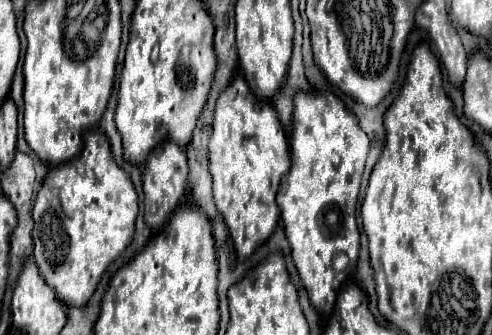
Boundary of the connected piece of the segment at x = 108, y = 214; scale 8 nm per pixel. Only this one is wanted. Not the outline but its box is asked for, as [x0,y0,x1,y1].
[32,132,138,306]

